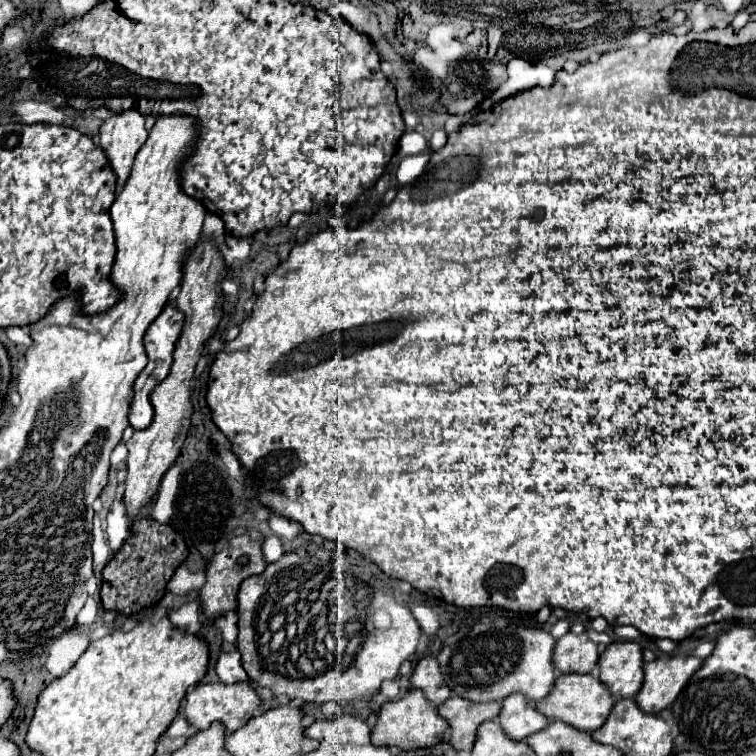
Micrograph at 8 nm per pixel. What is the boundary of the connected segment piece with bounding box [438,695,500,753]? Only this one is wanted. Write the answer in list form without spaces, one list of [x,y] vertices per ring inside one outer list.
[[[452,695],[448,701],[438,705],[438,713],[450,725],[448,743],[456,751],[468,753],[472,749],[478,725],[496,719],[500,713],[500,703],[472,703],[468,699]]]

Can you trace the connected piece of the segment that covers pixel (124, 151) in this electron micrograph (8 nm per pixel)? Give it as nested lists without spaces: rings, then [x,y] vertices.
[[[136,109],[112,115],[112,119],[104,121],[100,127],[100,147],[108,155],[108,163],[118,177],[118,187],[124,187],[132,171],[134,157],[146,137],[148,131],[144,129],[144,117]]]

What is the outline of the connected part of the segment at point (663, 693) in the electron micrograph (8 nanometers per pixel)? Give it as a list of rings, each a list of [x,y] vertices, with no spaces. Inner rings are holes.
[[[674,655],[670,659],[644,663],[644,683],[636,695],[638,707],[644,713],[660,713],[668,709],[700,665],[702,659],[694,655]]]

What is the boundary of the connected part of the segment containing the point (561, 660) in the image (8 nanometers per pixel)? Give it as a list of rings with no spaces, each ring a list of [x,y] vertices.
[[[566,633],[556,641],[556,669],[560,673],[590,673],[598,663],[598,647],[586,633]]]

